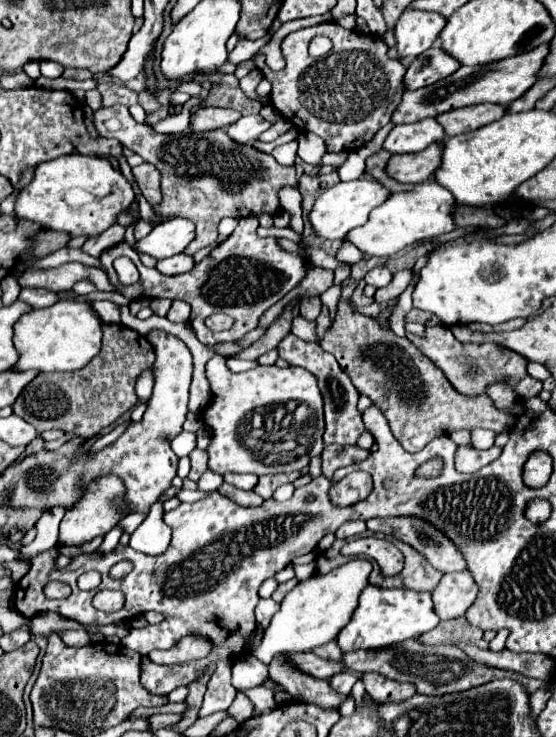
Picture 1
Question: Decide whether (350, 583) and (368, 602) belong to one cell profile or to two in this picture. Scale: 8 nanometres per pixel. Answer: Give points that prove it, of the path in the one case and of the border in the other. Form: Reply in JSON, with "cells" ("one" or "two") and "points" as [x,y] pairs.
{"cells":"two","points":[[336,639],[341,629],[351,620],[363,589],[366,589],[370,584]]}

